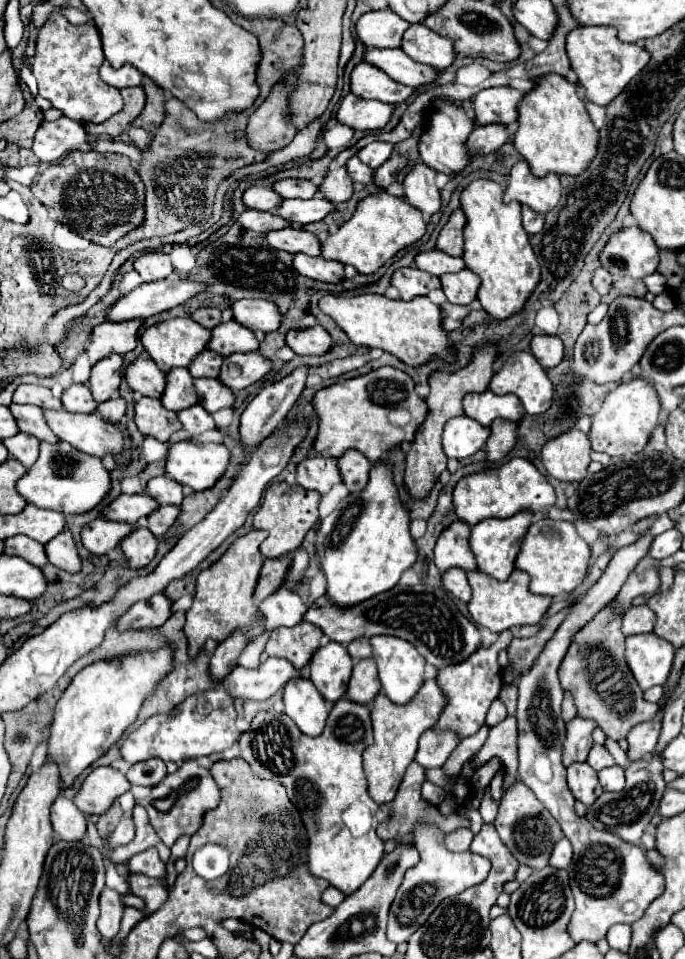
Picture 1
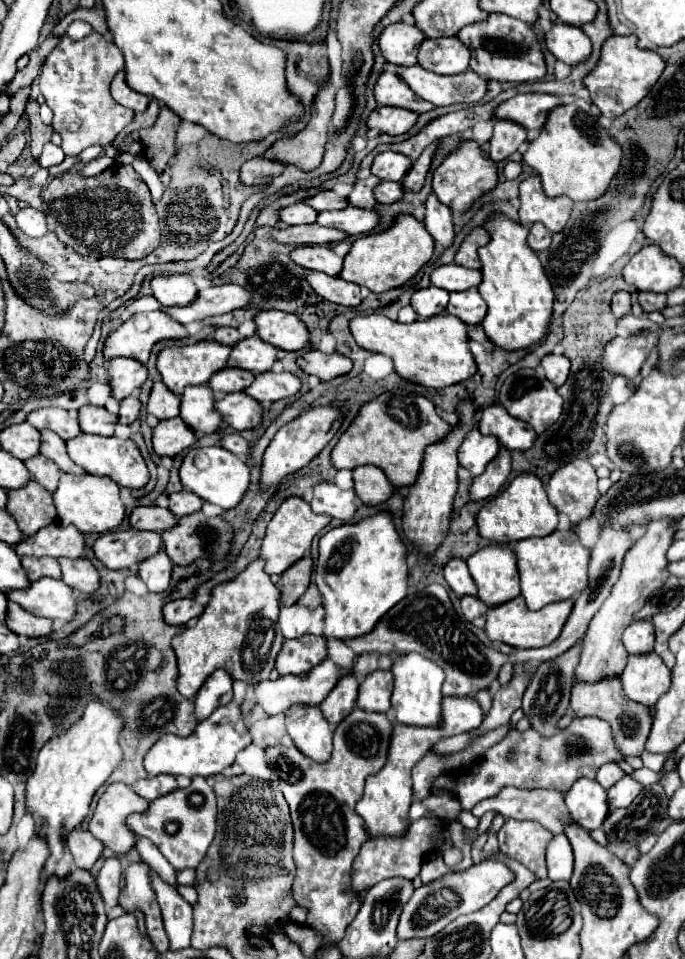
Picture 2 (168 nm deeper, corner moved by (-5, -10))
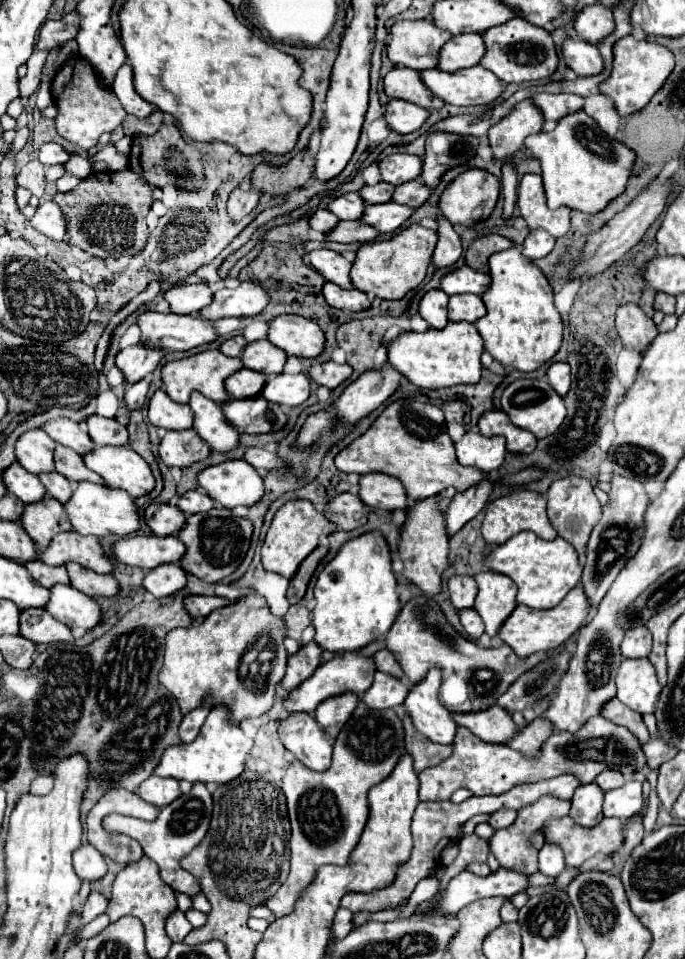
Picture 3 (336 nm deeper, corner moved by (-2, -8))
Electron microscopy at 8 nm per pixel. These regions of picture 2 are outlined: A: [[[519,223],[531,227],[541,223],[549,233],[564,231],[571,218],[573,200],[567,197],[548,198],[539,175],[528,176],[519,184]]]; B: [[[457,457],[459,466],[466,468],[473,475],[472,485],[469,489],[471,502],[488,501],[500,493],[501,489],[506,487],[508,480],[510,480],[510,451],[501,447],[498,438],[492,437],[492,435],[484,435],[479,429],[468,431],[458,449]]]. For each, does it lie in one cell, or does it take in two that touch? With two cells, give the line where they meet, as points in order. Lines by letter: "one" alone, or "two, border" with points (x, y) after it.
A: one
B: two, border (502, 448), (483, 471), (473, 477)

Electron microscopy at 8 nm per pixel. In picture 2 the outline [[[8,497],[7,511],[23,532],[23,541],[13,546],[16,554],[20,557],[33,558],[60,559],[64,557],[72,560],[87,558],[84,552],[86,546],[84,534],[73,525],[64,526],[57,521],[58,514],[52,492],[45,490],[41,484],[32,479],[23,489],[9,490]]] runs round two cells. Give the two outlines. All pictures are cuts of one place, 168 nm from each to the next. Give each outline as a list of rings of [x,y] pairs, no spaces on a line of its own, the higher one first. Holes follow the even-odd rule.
[[[33,479],[23,489],[9,490],[7,511],[16,520],[23,537],[31,537],[57,521],[53,493]]]
[[[56,521],[54,525],[45,526],[31,537],[23,537],[23,541],[13,548],[20,557],[86,559],[84,538],[84,534],[75,526],[64,526]]]

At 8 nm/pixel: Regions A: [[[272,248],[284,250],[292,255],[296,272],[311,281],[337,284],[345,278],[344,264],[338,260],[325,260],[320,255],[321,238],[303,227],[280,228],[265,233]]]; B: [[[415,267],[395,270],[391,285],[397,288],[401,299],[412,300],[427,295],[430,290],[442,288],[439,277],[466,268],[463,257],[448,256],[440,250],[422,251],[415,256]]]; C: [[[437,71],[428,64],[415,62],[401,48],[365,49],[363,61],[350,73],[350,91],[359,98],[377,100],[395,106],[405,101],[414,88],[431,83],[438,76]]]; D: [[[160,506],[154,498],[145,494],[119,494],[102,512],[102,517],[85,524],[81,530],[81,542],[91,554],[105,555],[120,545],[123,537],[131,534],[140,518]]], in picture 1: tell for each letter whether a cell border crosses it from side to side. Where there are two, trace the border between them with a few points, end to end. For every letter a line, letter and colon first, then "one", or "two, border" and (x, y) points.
A: two, border (292, 255), (296, 251), (307, 255), (319, 255)
B: two, border (415, 267), (428, 271), (438, 277)
C: two, border (362, 62), (379, 67), (396, 81), (413, 88)
D: two, border (102, 517), (118, 521), (134, 525)

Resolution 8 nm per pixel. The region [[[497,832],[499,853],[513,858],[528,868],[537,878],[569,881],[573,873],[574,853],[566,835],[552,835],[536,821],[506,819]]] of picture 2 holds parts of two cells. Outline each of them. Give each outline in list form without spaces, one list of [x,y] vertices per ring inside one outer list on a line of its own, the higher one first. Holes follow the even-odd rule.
[[[506,819],[497,832],[499,853],[513,858],[528,868],[537,878],[546,878],[546,848],[552,833],[536,821]]]
[[[553,835],[546,848],[545,861],[551,881],[569,881],[573,873],[574,853],[566,835]]]

